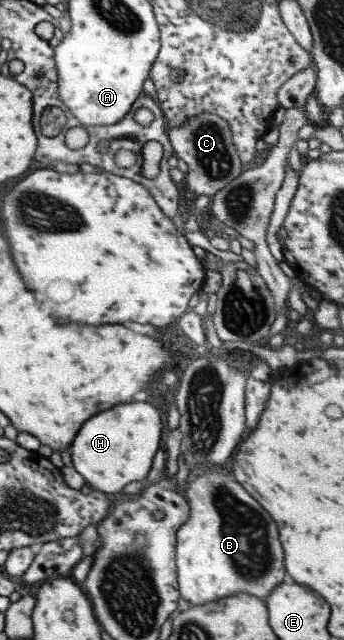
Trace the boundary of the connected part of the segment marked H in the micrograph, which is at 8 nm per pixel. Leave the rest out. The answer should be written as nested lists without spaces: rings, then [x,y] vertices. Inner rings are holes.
[[[144,401],[122,403],[114,405],[112,409],[98,411],[82,421],[76,437],[72,439],[72,467],[93,492],[102,492],[110,497],[121,494],[126,483],[138,481],[143,486],[152,467],[152,457],[160,447],[161,427],[158,410]]]

